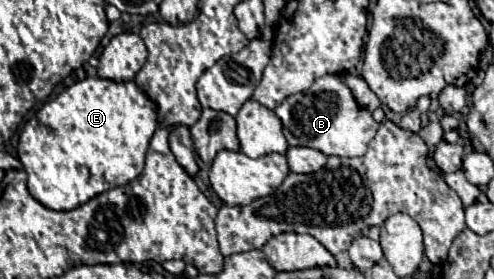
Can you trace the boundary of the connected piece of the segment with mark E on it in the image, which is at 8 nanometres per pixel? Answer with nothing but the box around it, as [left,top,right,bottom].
[17,78,155,210]

